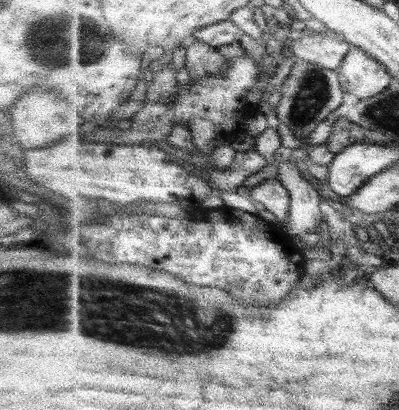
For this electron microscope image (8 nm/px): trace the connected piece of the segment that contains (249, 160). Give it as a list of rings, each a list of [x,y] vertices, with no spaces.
[[[252,148],[245,152],[237,152],[232,165],[224,171],[214,169],[209,172],[209,179],[211,185],[220,192],[236,193],[238,187],[242,187],[250,175],[258,173],[266,165],[268,161]]]

